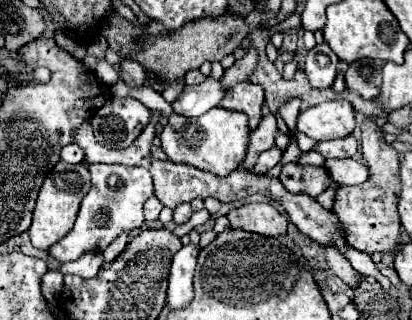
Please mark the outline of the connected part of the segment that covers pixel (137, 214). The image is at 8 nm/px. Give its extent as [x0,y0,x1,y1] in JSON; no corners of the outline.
[49,164,153,262]

